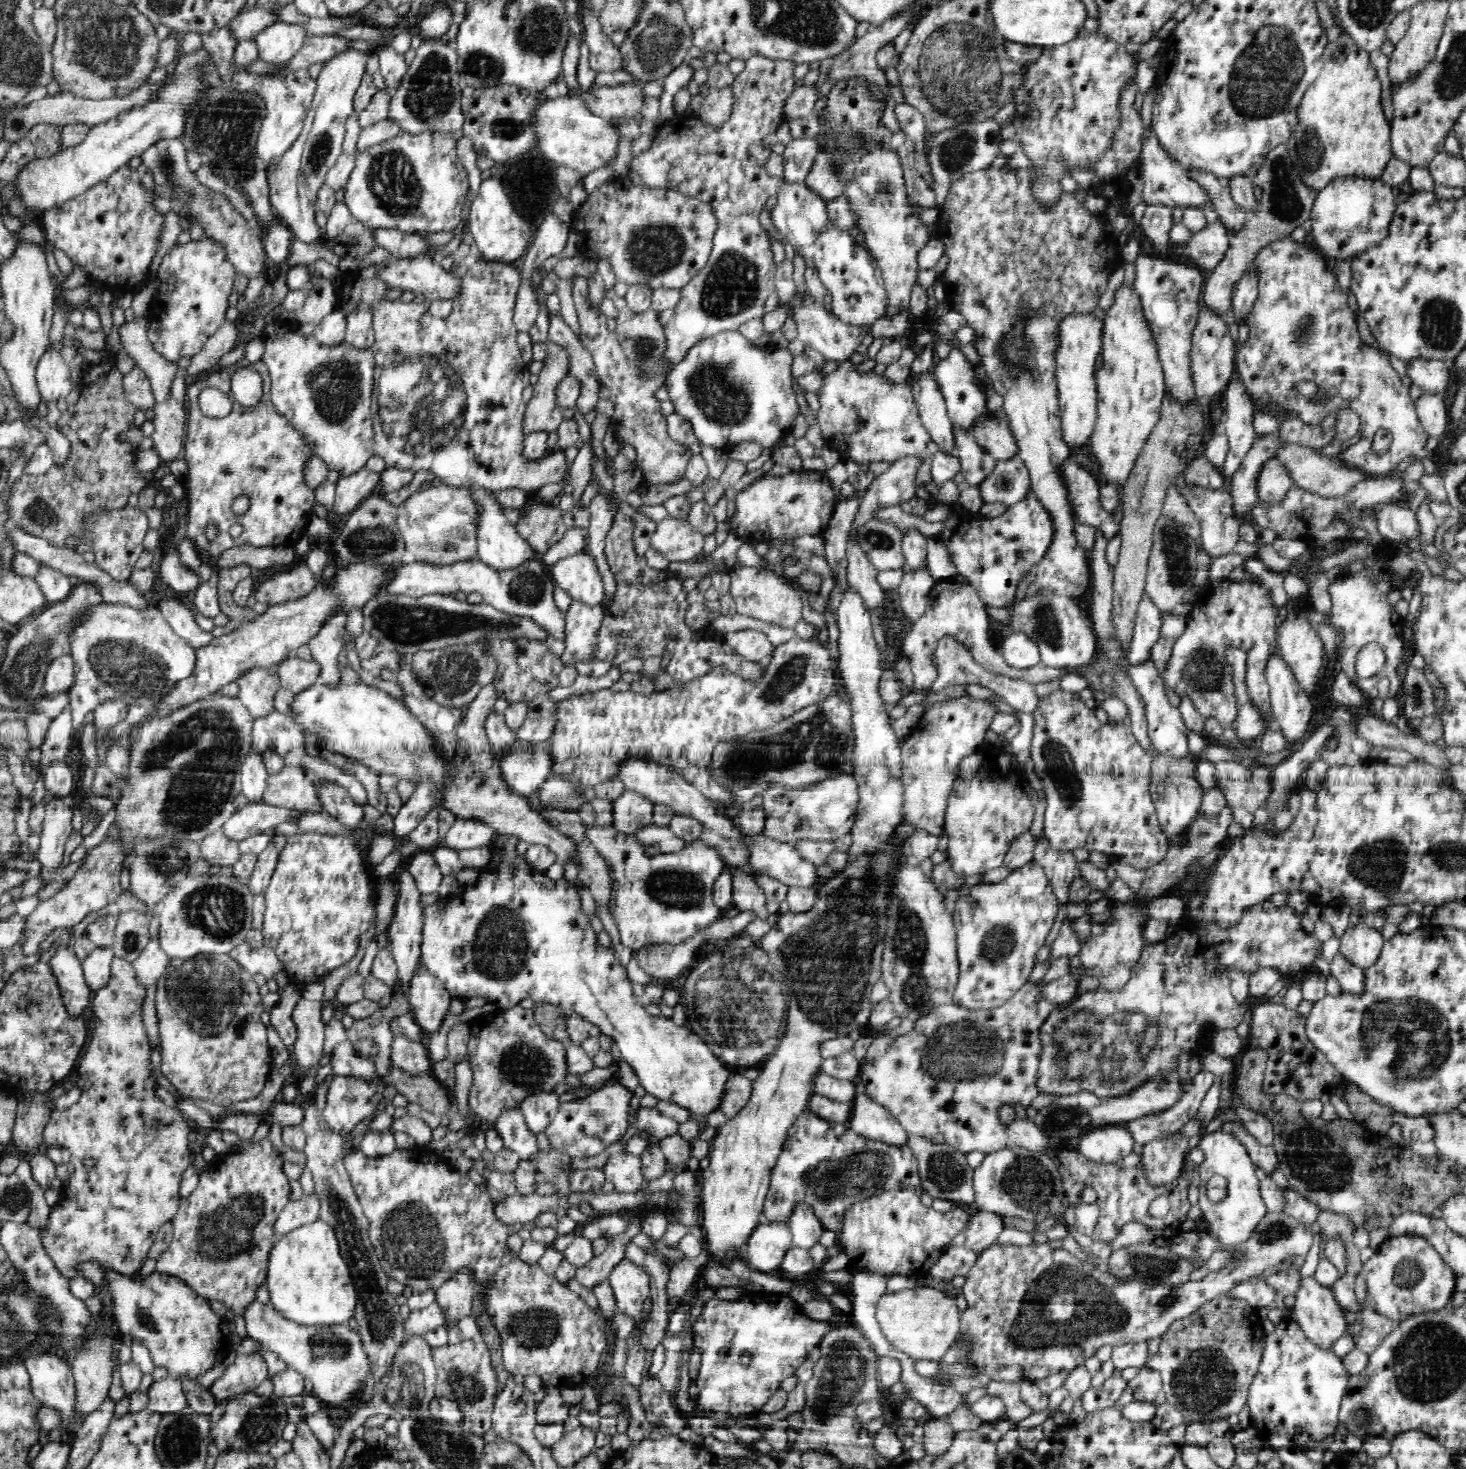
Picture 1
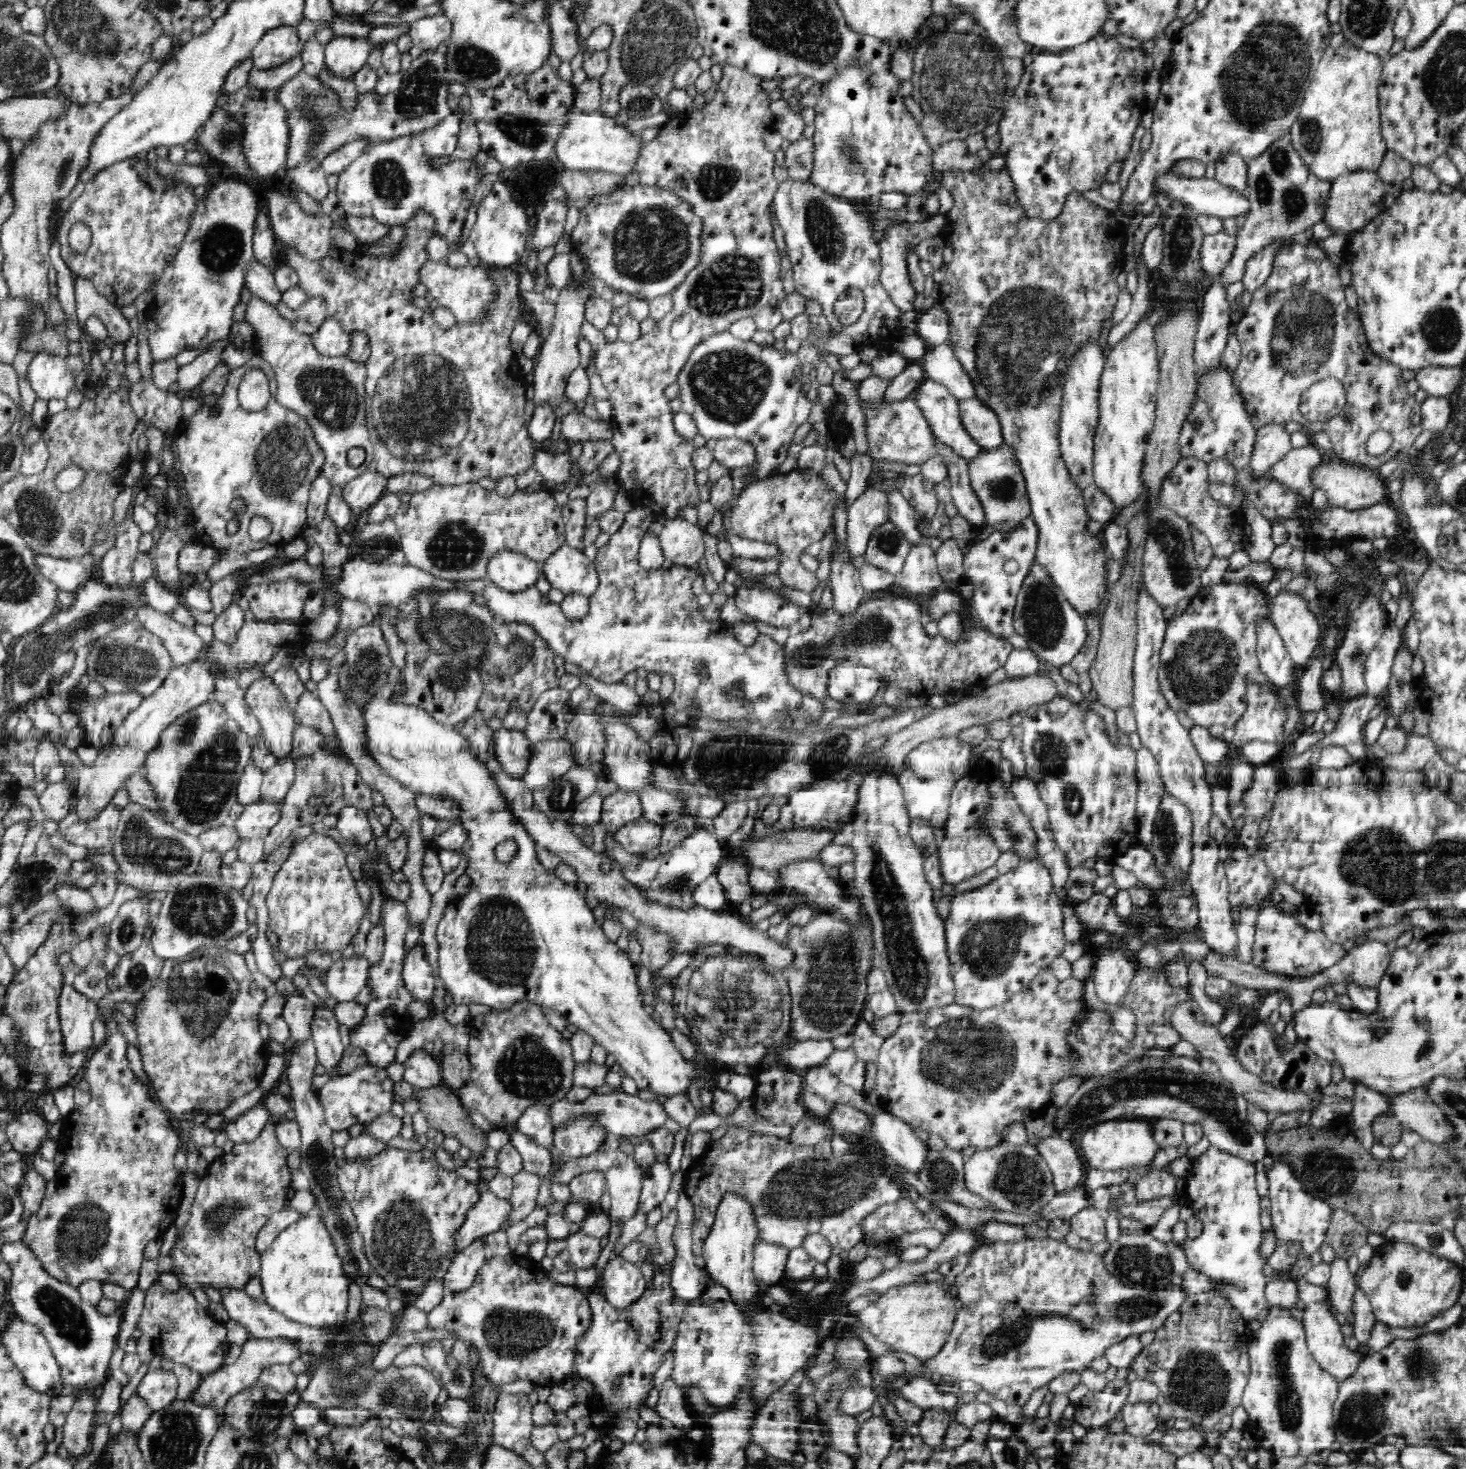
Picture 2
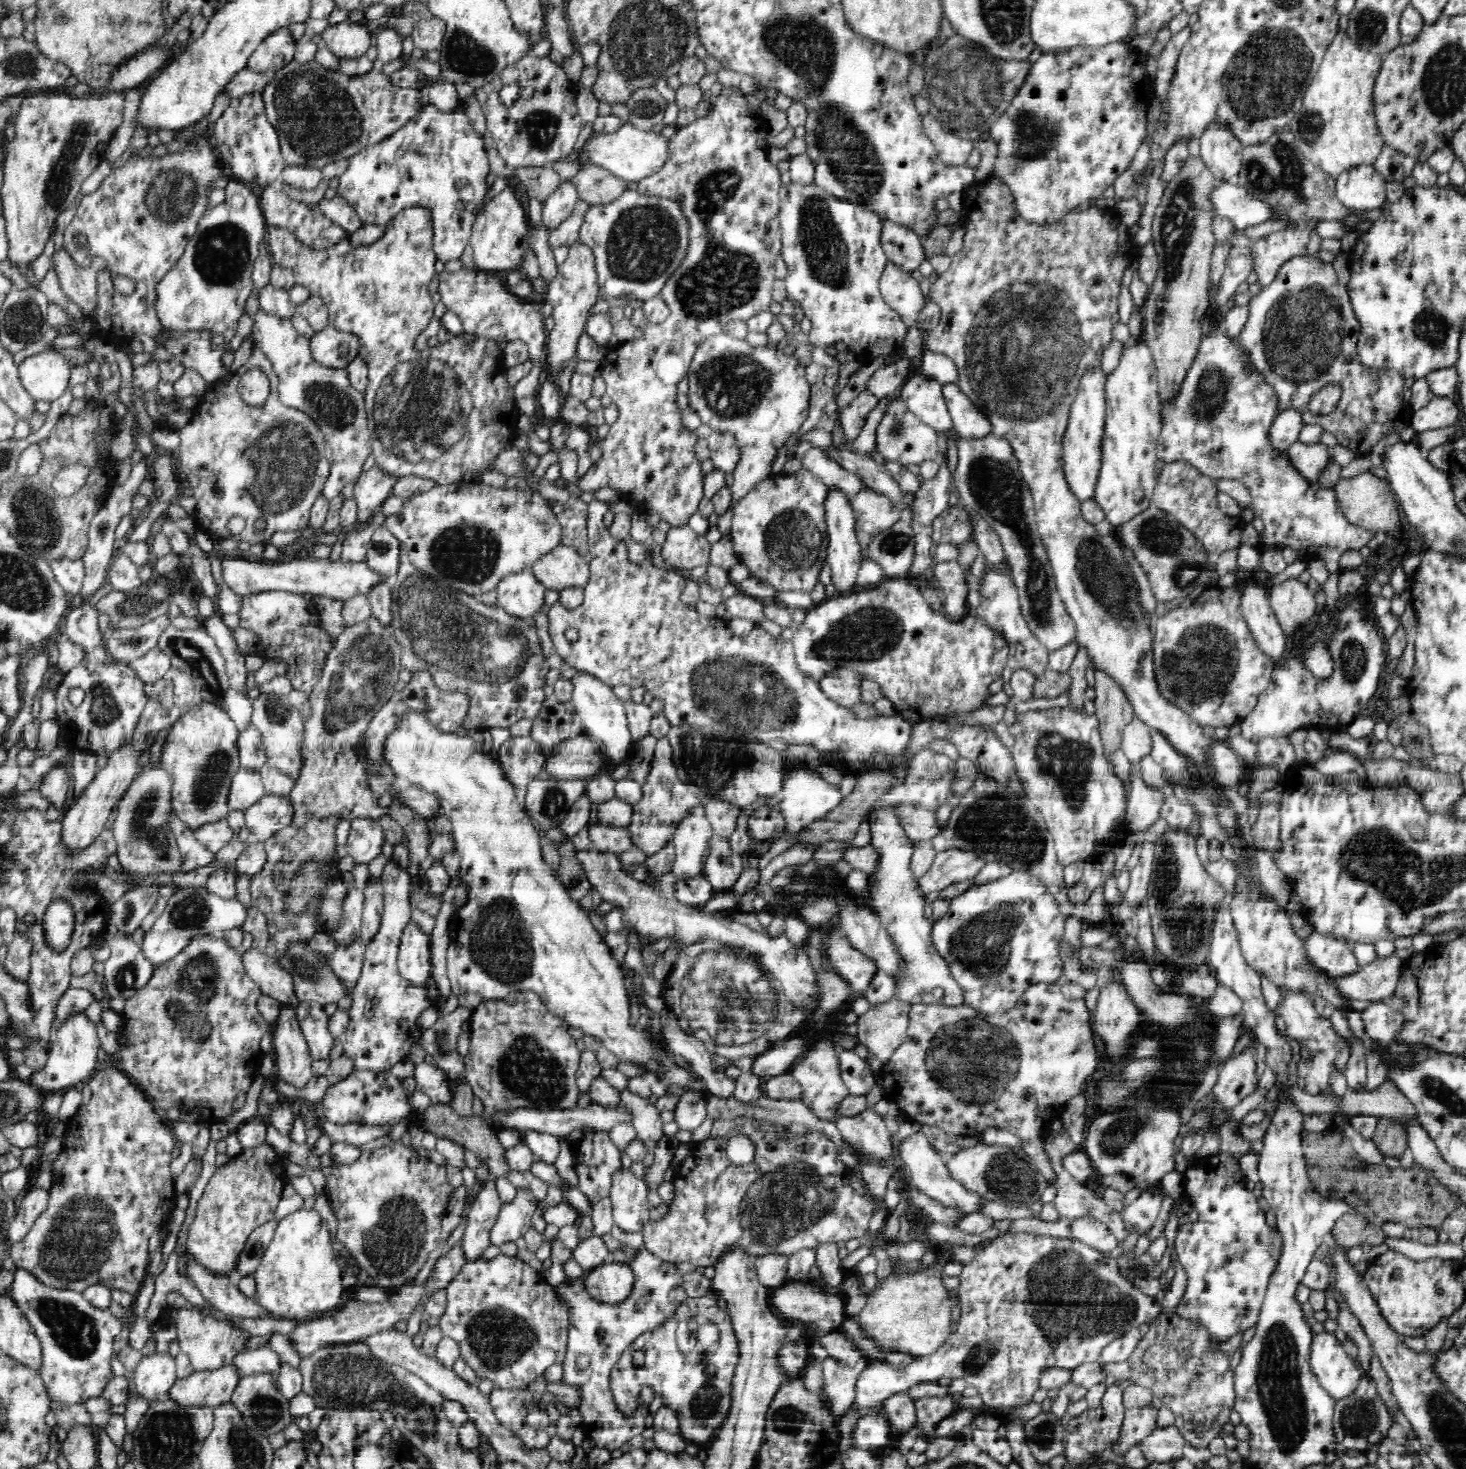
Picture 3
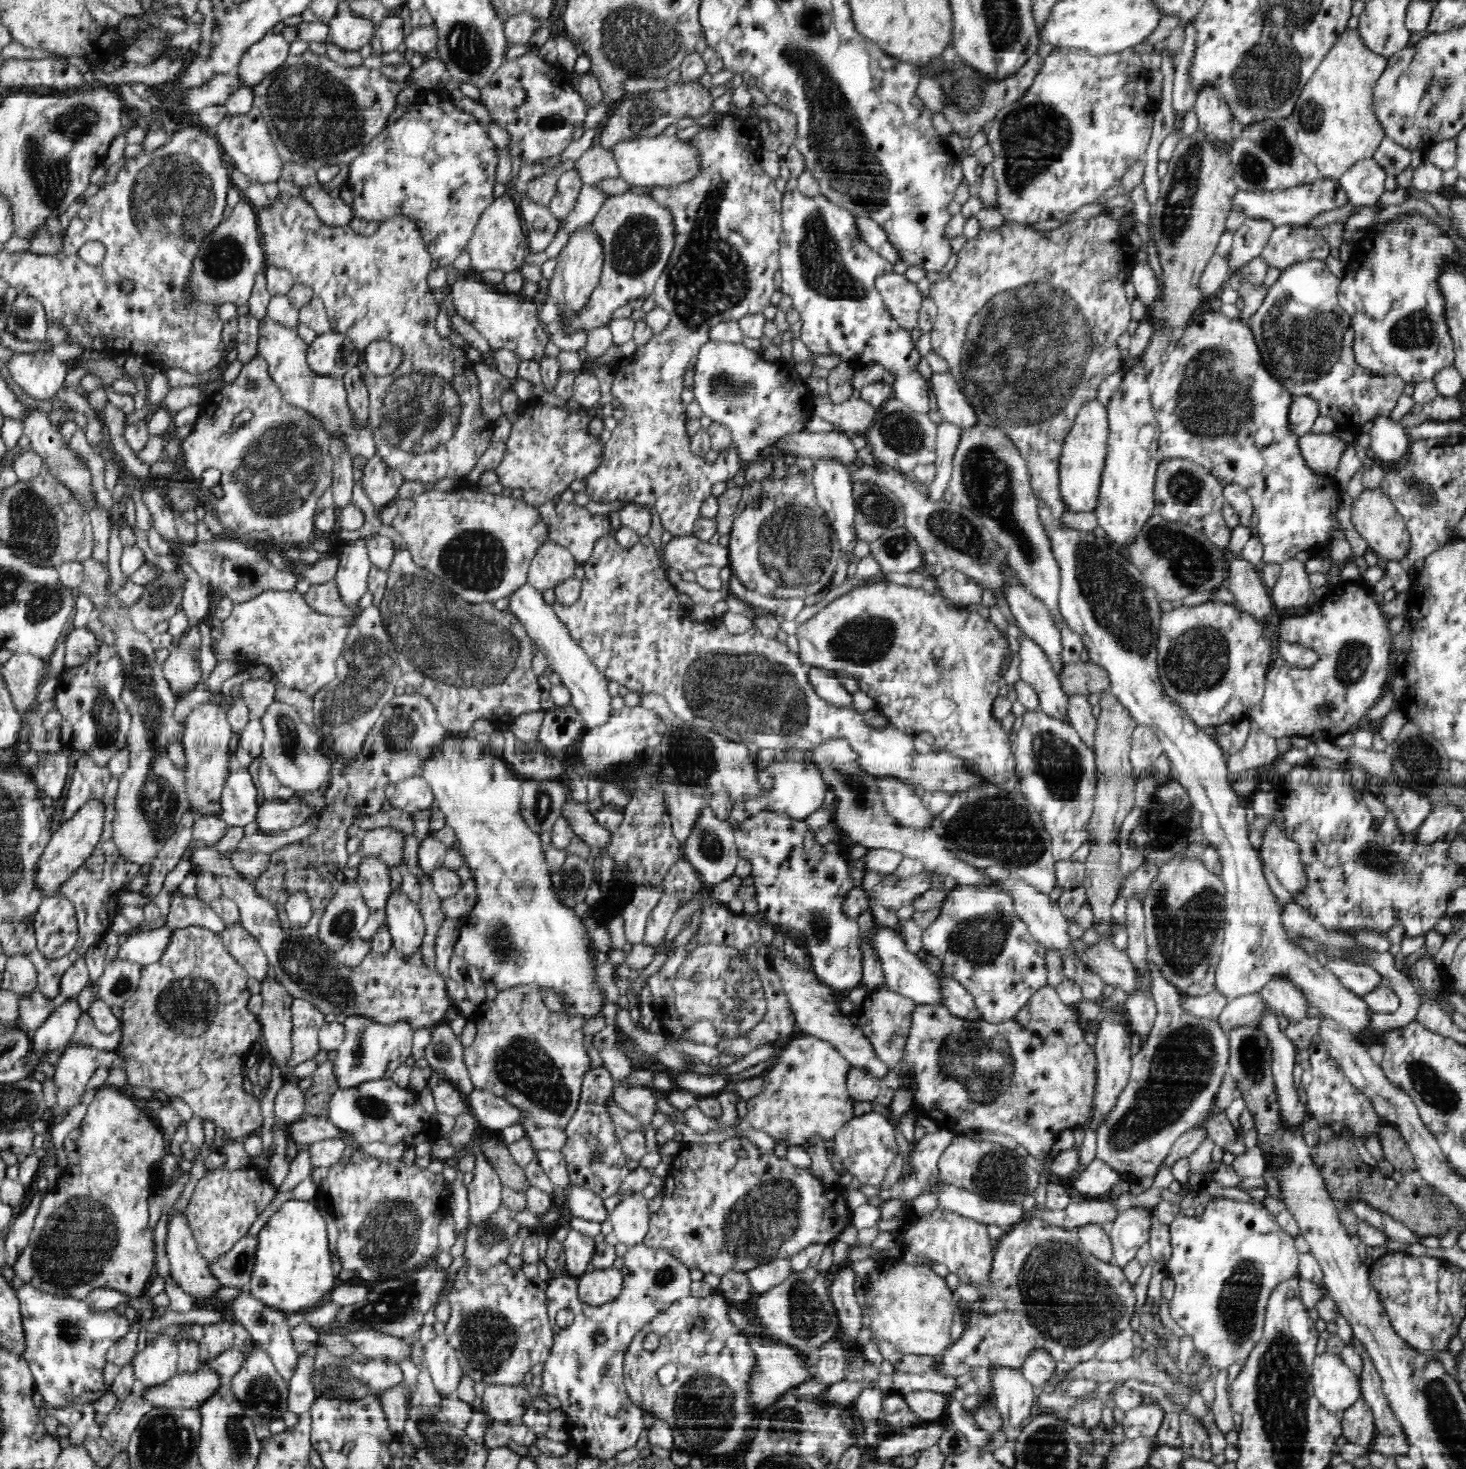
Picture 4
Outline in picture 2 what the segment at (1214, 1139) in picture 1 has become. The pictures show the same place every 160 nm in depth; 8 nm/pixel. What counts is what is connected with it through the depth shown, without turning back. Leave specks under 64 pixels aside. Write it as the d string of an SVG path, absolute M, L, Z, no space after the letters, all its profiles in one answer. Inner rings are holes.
M1210 1145L1201 1156L1190 1161L1180 1192L1203 1224L1201 1233L1195 1239L1183 1242L1182 1249L1188 1264L1192 1270L1215 1280L1217 1287L1214 1289L1221 1292L1221 1296L1229 1297L1229 1303L1247 1321L1256 1319L1269 1306L1265 1295L1266 1276L1262 1271L1267 1260L1258 1251L1263 1230L1260 1225L1261 1196L1256 1191L1255 1163Z

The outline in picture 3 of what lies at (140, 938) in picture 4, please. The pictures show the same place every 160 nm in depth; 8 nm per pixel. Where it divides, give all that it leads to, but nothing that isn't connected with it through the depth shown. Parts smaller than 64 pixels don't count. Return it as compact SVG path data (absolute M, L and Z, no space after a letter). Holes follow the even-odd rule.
M204 885L180 888L168 900L166 909L157 918L155 925L150 930L146 930L142 940L142 955L152 962L152 965L158 966L173 960L197 936L223 939L226 931L229 932L232 928L242 929L246 918L248 918L248 910L236 898L226 900L225 897L216 896Z

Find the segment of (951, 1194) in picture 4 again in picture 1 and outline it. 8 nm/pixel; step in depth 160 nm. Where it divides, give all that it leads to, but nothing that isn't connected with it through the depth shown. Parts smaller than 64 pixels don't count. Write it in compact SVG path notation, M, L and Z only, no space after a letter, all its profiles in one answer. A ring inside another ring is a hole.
M856 1094L850 1130L872 1140L885 1141L908 1149L908 1132L882 1105L872 1102L866 1094Z

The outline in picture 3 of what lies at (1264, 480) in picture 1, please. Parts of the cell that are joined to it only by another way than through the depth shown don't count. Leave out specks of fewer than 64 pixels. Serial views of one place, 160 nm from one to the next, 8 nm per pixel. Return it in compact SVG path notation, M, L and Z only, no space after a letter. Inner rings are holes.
M1296 442L1287 450L1291 467L1310 484L1316 484L1328 464L1333 462L1328 446L1318 442L1303 444Z

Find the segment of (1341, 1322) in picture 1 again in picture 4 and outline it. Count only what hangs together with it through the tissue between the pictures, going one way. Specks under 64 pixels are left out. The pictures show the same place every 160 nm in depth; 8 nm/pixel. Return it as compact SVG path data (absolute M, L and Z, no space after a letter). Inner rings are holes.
M1325 1351L1315 1356L1311 1370L1313 1392L1321 1406L1330 1413L1340 1414L1351 1408L1361 1397L1361 1380L1341 1359Z

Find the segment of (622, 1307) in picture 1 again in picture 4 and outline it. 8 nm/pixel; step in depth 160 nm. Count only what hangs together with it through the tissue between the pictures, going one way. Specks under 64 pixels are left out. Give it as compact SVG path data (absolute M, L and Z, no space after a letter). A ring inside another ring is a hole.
M616 1265L612 1268L591 1269L577 1279L577 1287L579 1299L584 1304L601 1305L614 1300L623 1287L623 1276L621 1270L616 1269Z

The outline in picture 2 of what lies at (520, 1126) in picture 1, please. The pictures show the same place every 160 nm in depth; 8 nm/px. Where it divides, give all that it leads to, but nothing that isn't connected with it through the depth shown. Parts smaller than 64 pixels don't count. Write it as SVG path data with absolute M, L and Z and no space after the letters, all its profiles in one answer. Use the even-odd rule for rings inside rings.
M516 1130L510 1134L510 1143L516 1147L516 1150L522 1155L524 1170L536 1174L540 1178L546 1176L552 1168L553 1159L550 1157L550 1151L537 1142L534 1142L529 1136Z

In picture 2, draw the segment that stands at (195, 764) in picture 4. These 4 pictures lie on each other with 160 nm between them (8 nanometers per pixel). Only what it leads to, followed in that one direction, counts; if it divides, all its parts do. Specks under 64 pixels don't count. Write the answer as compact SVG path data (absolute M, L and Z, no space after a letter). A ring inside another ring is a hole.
M209 700L204 704L199 705L197 708L191 709L186 712L183 716L180 716L176 721L172 722L166 730L162 732L158 746L154 750L148 752L146 760L143 764L142 772L146 775L146 780L150 783L152 791L154 791L154 796L158 799L158 817L163 822L169 822L177 828L182 830L182 832L190 833L194 836L198 836L211 828L226 825L231 823L231 808L237 803L237 786L239 783L239 778L242 776L244 769L251 762L251 743L249 742L248 735L242 732L242 729L238 726L238 723L234 721L234 718L230 717L230 714L226 713L226 708L224 705L220 704L216 700Z

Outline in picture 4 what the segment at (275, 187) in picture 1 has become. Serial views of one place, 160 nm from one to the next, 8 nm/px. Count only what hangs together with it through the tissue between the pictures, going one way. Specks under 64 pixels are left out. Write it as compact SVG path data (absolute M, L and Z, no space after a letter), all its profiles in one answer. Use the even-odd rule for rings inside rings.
M352 11L337 12L328 28L328 40L345 51L359 51L371 42L375 32L372 20L361 18Z

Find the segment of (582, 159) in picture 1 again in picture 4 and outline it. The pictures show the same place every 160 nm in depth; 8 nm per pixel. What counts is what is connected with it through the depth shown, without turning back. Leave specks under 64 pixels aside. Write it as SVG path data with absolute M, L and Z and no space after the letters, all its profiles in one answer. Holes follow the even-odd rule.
M664 133L658 136L640 136L632 140L620 140L610 148L620 169L620 177L633 186L671 186L684 184L698 172L698 151L690 143L681 141L676 135Z

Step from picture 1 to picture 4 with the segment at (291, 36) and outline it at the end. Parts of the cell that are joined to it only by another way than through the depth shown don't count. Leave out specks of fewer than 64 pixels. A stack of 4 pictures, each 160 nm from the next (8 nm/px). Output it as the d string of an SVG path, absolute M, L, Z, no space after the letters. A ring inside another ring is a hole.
M268 33L264 38L261 38L257 43L254 43L252 47L248 48L237 66L237 76L244 85L248 87L256 87L264 79L267 80L271 72L274 72L279 66L284 64L284 61L289 55L289 46L291 42L288 42L282 34Z

